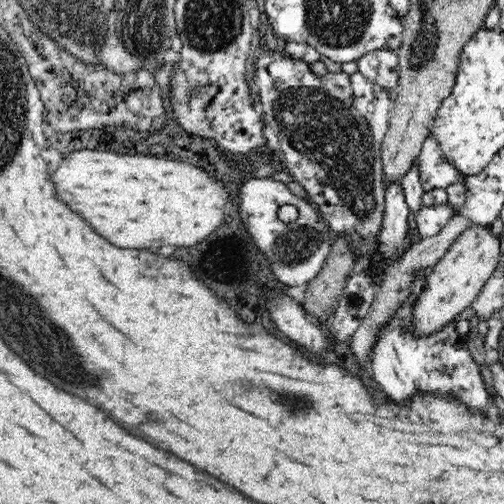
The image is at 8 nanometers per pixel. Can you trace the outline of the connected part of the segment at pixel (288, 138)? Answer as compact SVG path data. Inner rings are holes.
M274 51L261 52L252 65L251 83L257 107L278 134L292 180L302 185L329 228L347 240L355 262L362 258L366 264L362 272L375 272L380 286L390 266L414 246L411 240L417 234L417 229L408 227L401 245L385 261L378 257L386 188L381 147L389 128L391 91L369 81L360 71L314 75L307 62Z

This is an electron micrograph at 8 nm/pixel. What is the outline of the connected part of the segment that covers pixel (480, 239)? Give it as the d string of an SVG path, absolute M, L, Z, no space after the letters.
M482 226L466 227L450 244L444 256L432 267L425 290L414 304L414 331L426 335L439 329L450 319L457 319L480 294L481 288L492 276L500 258L500 240Z

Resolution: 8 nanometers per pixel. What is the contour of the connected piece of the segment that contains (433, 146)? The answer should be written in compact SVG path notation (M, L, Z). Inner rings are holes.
M431 134L422 146L417 168L425 192L436 188L446 189L450 184L462 182L465 178L445 158L443 150Z

